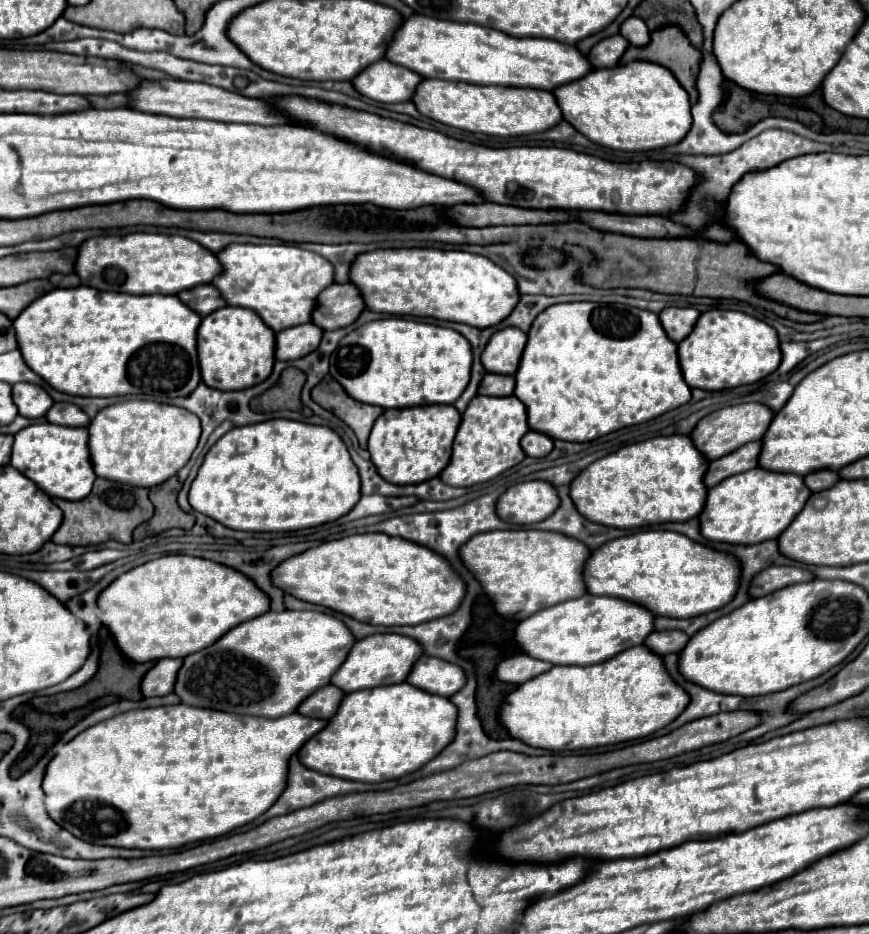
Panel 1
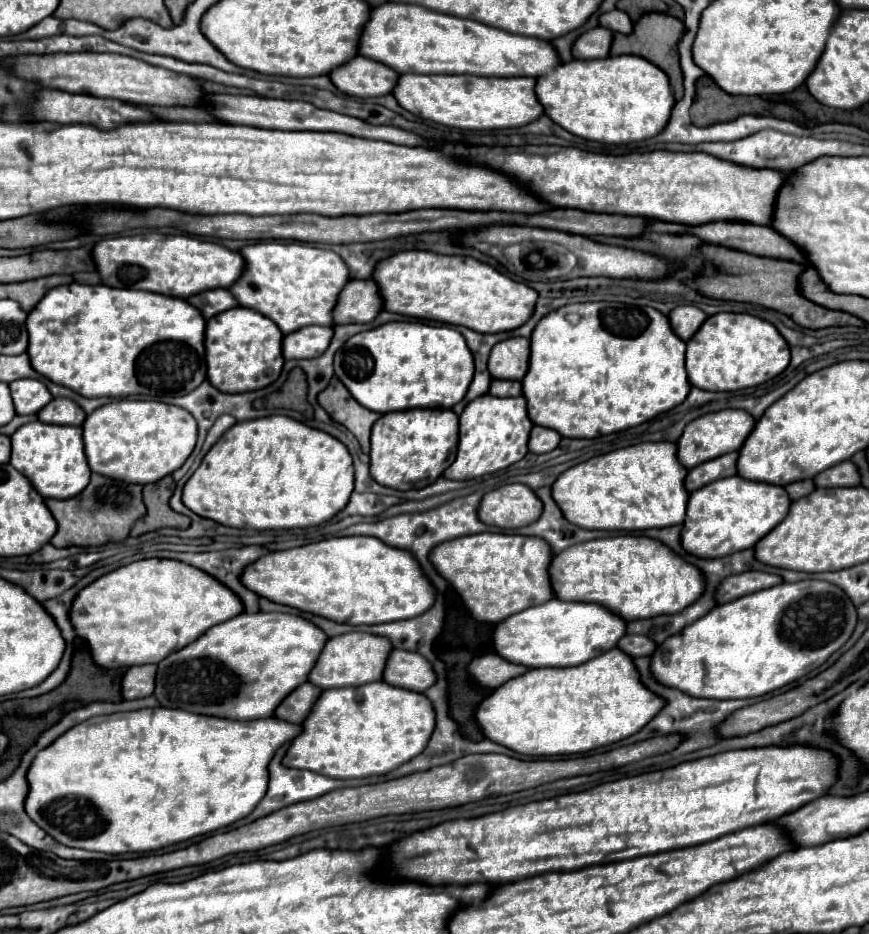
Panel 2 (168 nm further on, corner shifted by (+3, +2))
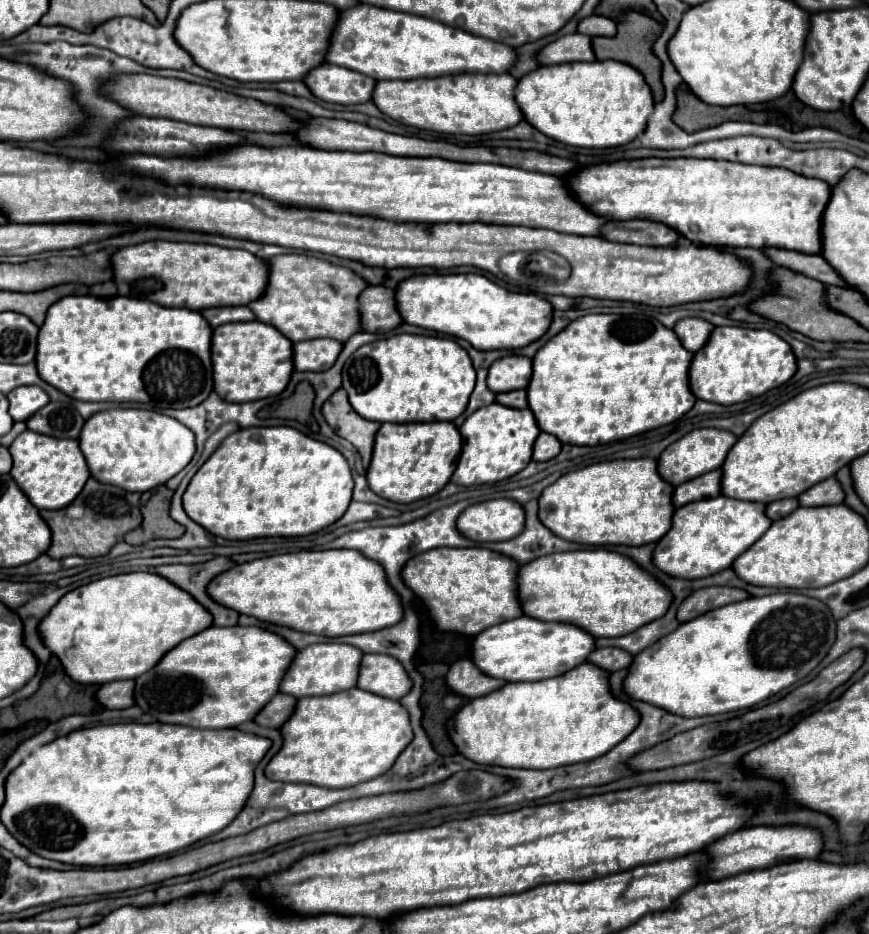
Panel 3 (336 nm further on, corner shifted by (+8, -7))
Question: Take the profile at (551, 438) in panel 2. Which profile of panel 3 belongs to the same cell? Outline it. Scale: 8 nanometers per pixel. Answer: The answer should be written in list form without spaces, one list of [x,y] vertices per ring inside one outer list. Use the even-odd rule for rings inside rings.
[[[541,432],[533,446],[533,460],[539,460],[539,462],[551,460],[559,454],[559,450],[561,450],[561,442],[555,436]]]

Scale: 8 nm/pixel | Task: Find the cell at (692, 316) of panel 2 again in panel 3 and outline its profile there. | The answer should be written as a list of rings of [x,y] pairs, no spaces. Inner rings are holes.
[[[685,318],[685,320],[679,320],[673,330],[681,338],[681,344],[689,352],[695,354],[697,350],[701,350],[707,344],[713,328],[715,326],[711,322],[707,322],[707,320],[701,320],[701,318]]]

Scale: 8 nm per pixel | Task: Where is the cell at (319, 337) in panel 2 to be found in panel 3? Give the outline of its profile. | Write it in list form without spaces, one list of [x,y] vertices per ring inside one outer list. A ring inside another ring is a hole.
[[[329,338],[297,342],[293,346],[295,370],[301,370],[301,372],[329,370],[337,362],[337,356],[341,354],[341,350],[343,350],[343,344]]]

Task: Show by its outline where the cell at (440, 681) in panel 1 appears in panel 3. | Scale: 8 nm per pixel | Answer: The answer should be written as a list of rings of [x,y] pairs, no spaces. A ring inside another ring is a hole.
[[[363,654],[357,688],[399,700],[409,692],[409,676],[393,656]]]

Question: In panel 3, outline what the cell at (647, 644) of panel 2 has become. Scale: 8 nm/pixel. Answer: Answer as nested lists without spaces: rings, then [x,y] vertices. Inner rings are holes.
[[[595,648],[589,656],[587,662],[607,670],[607,672],[617,672],[629,666],[631,662],[631,654],[625,654],[625,650],[617,650],[617,648]]]

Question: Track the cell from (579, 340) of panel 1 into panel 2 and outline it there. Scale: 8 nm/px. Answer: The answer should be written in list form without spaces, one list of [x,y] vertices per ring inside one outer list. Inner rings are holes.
[[[574,303],[548,313],[530,337],[530,367],[522,379],[528,417],[534,425],[550,427],[562,437],[600,437],[636,427],[680,405],[690,383],[684,369],[686,343],[672,331],[666,315],[652,307],[624,307],[622,303]]]

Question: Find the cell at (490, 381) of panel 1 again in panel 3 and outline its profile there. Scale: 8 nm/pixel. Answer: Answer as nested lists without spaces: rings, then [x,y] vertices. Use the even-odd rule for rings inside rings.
[[[513,390],[513,392],[503,392],[497,394],[497,402],[509,408],[527,408],[527,390]]]

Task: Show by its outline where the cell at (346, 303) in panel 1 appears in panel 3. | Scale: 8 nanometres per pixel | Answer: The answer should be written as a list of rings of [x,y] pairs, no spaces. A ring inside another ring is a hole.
[[[387,286],[365,288],[359,298],[359,308],[365,332],[385,334],[403,322],[395,302],[395,290]]]

